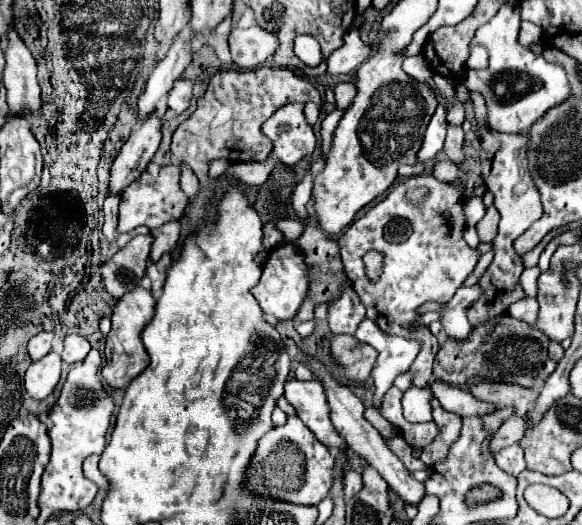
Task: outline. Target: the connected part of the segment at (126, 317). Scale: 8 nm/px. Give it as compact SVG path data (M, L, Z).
M135 287L133 291L127 291L115 305L111 315L113 325L109 335L105 337L105 365L101 369L101 377L105 385L109 385L111 389L125 389L149 365L149 355L141 343L141 333L145 325L153 319L153 315L155 315L155 299L151 291L143 287Z

